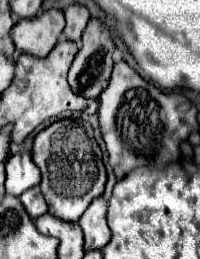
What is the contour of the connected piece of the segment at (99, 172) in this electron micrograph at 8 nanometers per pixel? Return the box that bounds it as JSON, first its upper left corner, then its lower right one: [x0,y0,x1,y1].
[32,118,106,222]

